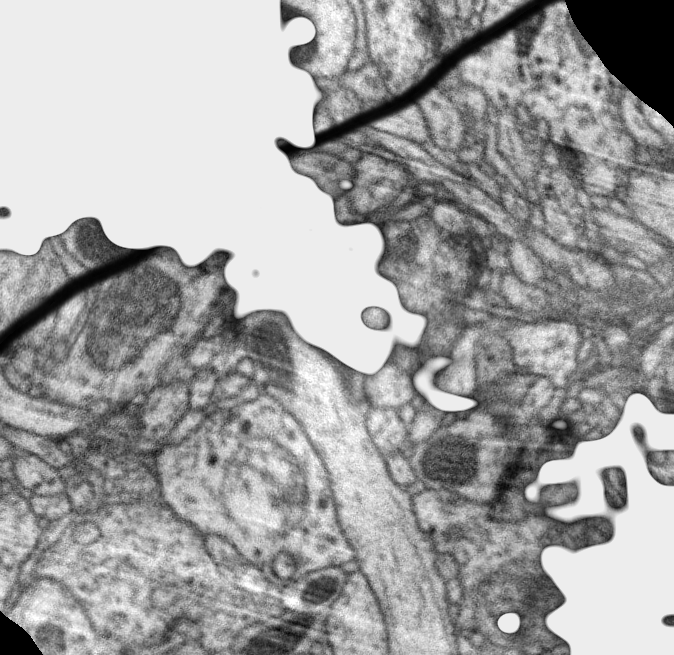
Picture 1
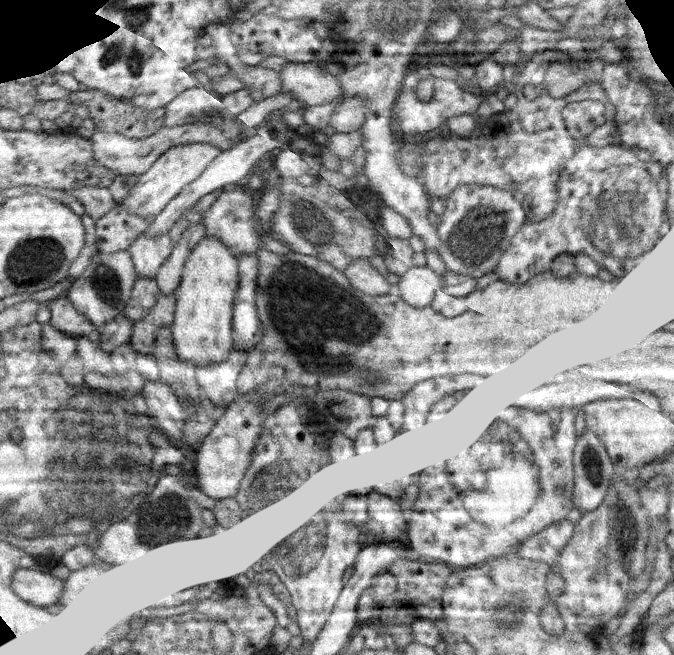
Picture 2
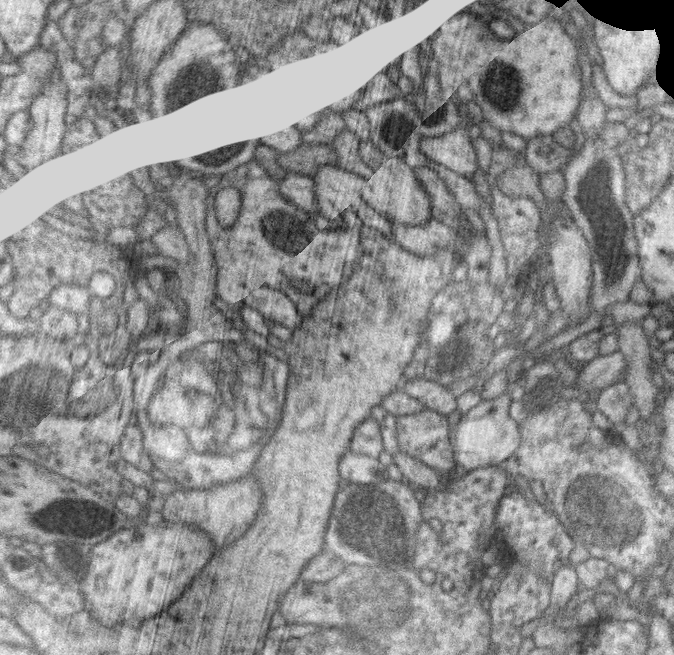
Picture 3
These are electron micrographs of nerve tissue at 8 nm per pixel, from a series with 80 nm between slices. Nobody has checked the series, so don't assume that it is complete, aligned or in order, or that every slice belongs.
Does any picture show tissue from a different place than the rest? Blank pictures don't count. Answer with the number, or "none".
none

